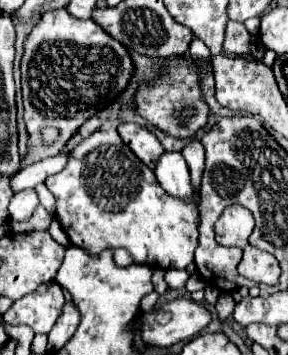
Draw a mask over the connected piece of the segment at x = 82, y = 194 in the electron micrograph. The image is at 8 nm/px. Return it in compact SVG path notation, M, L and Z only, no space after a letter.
M117 119L103 123L99 131L73 149L69 163L61 173L47 177L45 185L57 201L57 219L71 245L81 247L89 255L99 255L105 249L127 249L135 263L155 265L159 269L187 269L187 265L193 263L193 253L197 249L197 203L167 195L167 191L157 185L153 171L121 141L117 125Z

